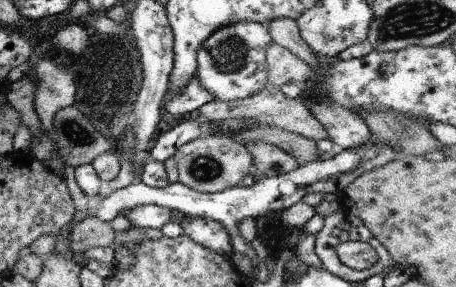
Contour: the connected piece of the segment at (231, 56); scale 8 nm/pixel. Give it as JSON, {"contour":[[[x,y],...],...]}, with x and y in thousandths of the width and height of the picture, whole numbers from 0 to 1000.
{"contour":[[[526,73],[469,108],[430,178],[430,265],[439,300],[489,355],[537,345],[588,300],[581,181],[594,150],[581,84]]]}

